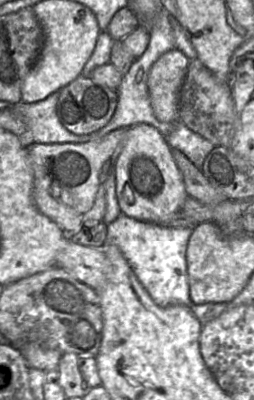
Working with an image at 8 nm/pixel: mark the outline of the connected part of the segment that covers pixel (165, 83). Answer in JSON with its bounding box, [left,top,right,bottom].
[147,48,189,122]

